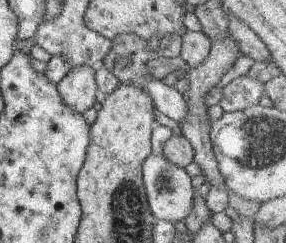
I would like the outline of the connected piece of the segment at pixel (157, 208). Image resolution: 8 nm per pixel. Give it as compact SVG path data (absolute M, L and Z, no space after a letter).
M151 153L143 160L142 176L150 210L157 220L167 220L176 224L191 213L195 192L191 175L185 168L171 163L162 154Z

